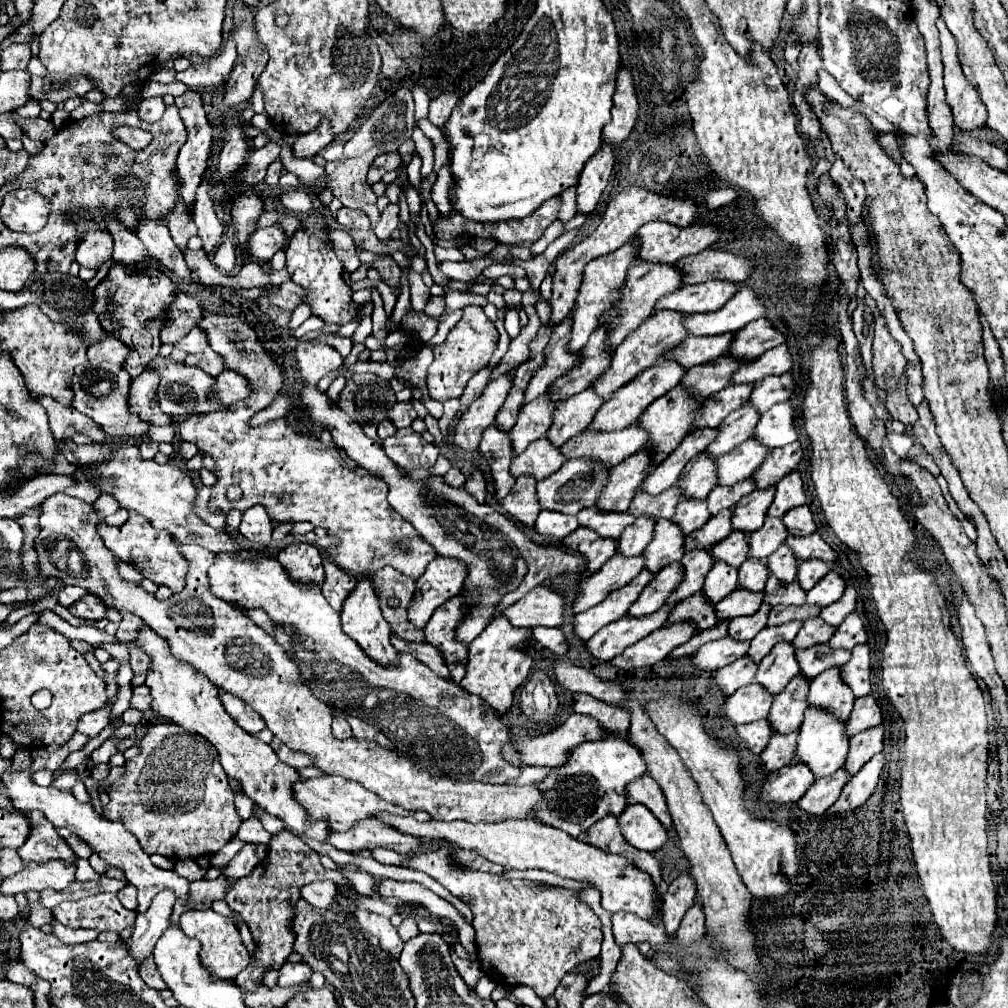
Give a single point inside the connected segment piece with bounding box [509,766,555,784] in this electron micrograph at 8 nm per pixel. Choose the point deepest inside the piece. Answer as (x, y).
(529, 774)

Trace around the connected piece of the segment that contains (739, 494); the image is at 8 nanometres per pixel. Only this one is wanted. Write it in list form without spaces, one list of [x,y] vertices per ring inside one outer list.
[[[753,478],[741,480],[739,484],[733,484],[733,486],[715,486],[713,492],[707,496],[709,512],[717,514],[725,508],[733,508],[745,494],[753,492],[755,488],[757,488],[757,484],[755,484]]]

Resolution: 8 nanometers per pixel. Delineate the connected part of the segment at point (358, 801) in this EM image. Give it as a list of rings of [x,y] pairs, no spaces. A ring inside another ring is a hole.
[[[323,776],[323,778],[311,778],[305,784],[297,784],[297,796],[313,816],[325,816],[329,820],[329,826],[337,832],[347,832],[353,824],[359,820],[365,820],[369,816],[375,816],[379,812],[389,812],[397,816],[413,816],[419,822],[429,822],[431,816],[427,812],[409,812],[397,804],[381,800],[375,792],[369,792],[363,784],[355,780],[347,780],[343,776]]]

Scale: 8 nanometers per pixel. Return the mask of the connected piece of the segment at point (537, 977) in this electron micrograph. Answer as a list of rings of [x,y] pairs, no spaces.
[[[443,842],[437,850],[403,856],[385,848],[373,850],[373,858],[383,864],[399,864],[421,870],[435,878],[457,898],[473,898],[473,926],[477,932],[477,956],[485,974],[505,986],[531,986],[539,998],[553,996],[561,978],[583,962],[599,956],[601,922],[589,906],[577,900],[573,890],[547,888],[527,880],[505,880],[461,866],[453,858],[455,846]]]

